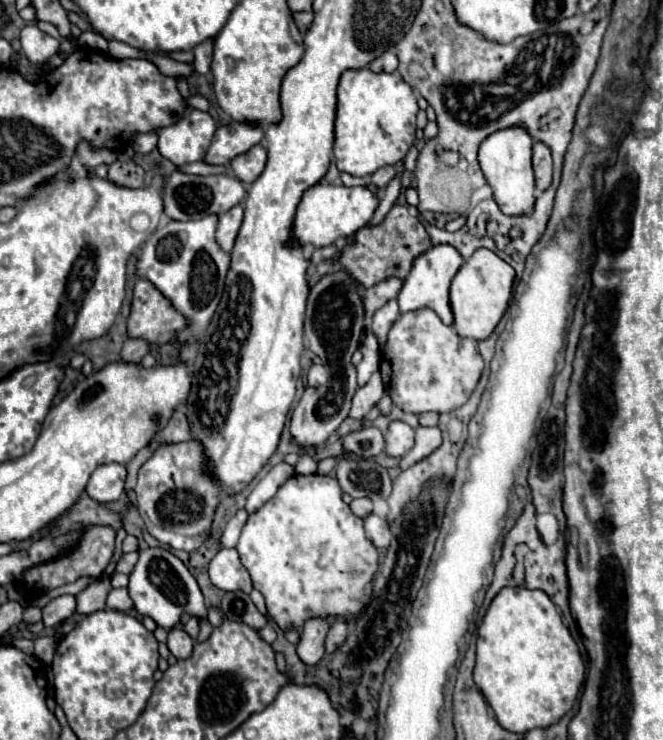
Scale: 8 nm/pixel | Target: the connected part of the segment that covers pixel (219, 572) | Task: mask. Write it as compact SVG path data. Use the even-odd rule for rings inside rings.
M222 548L210 562L210 580L220 590L242 590L246 594L252 592L252 580L246 568L240 562L238 552L232 548Z

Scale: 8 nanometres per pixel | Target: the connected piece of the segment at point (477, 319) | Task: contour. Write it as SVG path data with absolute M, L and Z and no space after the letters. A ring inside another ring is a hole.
M480 248L476 250L458 270L458 274L452 280L450 288L450 302L454 312L454 330L462 338L472 340L486 340L500 318L504 316L510 296L512 296L512 284L514 284L514 268L506 264L502 258L498 258L492 250Z

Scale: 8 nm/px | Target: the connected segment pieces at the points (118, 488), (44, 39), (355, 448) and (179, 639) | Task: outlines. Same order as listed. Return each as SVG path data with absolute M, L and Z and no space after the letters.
M122 464L98 466L88 480L86 492L88 496L92 496L102 504L114 502L124 492L124 478L126 478L126 468Z
M26 26L20 34L20 44L30 64L46 64L54 54L58 54L58 40L44 34L38 26Z
M366 426L366 428L346 434L344 446L346 446L346 450L350 450L356 456L372 458L372 456L378 456L380 452L384 452L384 438L378 428Z
M172 628L168 632L168 642L166 644L176 658L190 658L190 654L194 650L194 640L184 630L176 630L176 628Z

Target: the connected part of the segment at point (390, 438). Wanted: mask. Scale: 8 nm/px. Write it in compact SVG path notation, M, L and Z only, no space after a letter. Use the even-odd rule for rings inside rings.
M390 422L386 430L386 454L402 458L414 446L414 428L406 422Z

